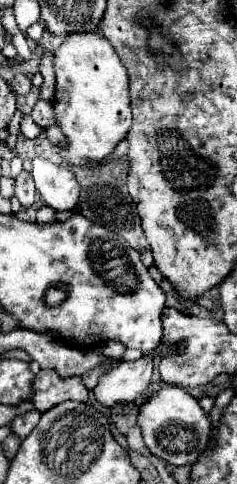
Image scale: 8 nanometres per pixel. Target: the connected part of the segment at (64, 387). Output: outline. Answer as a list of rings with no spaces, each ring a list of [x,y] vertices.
[[[41,370],[35,376],[35,400],[33,406],[37,412],[47,412],[49,408],[73,400],[73,402],[87,402],[89,390],[85,388],[81,378],[67,378],[59,380],[55,372]]]

